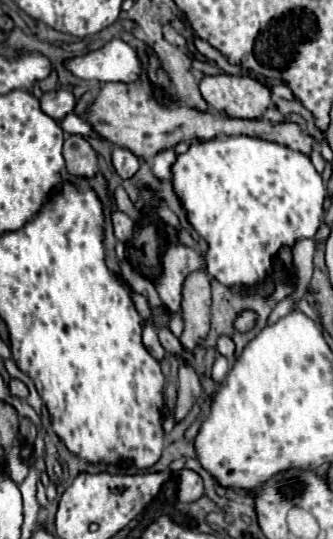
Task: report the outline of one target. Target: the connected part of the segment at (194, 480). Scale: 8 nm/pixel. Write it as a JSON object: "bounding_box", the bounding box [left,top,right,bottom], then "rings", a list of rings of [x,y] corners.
{"bounding_box":[178,468,204,504],"rings":[[[184,468],[184,470],[180,470],[178,478],[180,478],[180,486],[178,486],[178,500],[180,502],[190,504],[190,502],[196,502],[198,498],[202,498],[204,486],[202,486],[202,478],[196,472]]]}

